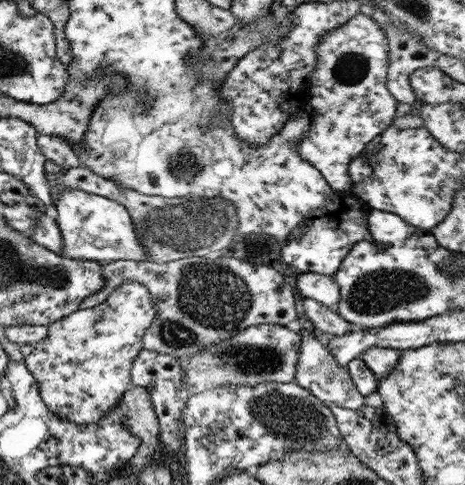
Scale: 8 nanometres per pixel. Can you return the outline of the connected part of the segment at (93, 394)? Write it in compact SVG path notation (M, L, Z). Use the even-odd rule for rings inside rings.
M123 282L107 298L107 302L94 308L80 309L48 326L47 336L25 358L26 369L33 374L40 388L42 401L57 418L69 420L75 426L101 422L109 410L115 408L131 386L131 369L143 350L142 336L155 319L155 302L147 287L139 282Z

